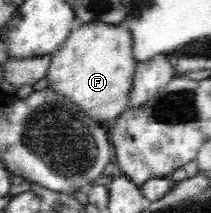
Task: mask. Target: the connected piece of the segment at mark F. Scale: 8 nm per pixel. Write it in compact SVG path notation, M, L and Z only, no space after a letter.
M89 22L73 29L67 39L53 53L49 60L49 87L68 100L89 118L111 120L120 117L131 104L131 91L137 70L137 60L133 56L133 36L122 24L107 24L105 22Z

